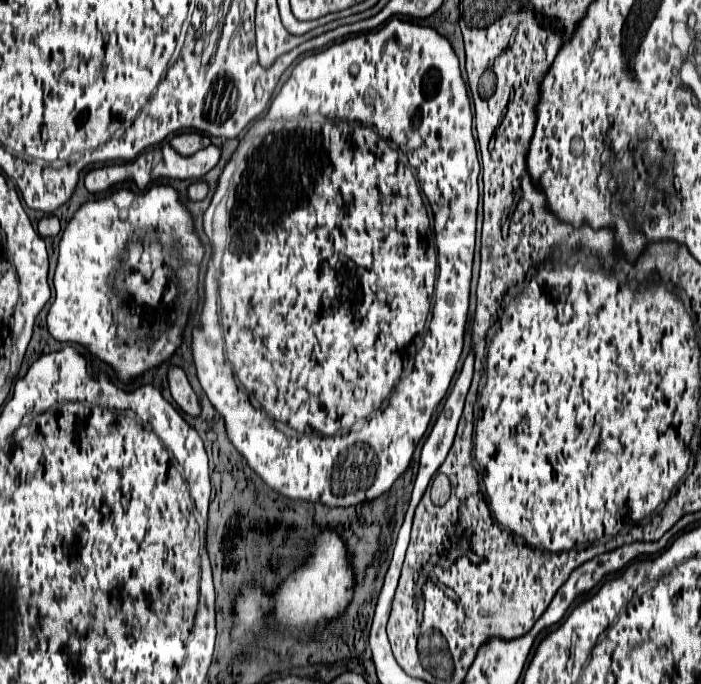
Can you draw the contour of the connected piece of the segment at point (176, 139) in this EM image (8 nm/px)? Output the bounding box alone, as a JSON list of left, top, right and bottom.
[172,133,204,155]

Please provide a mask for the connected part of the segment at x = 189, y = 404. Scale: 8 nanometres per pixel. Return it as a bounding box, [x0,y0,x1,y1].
[168,367,202,417]

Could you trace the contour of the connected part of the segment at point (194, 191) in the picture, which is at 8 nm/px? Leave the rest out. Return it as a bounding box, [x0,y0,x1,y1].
[188,181,208,201]

